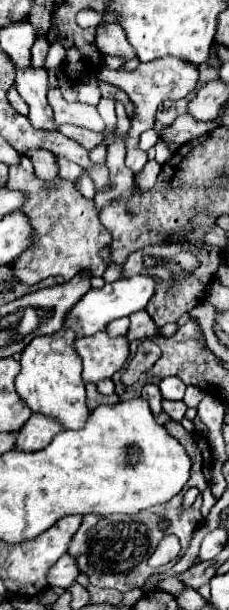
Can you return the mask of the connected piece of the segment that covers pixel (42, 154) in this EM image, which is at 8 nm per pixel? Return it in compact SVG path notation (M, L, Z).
M32 149L24 153L35 166L35 176L42 180L52 180L58 174L56 156L44 149Z

